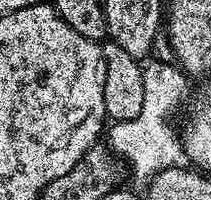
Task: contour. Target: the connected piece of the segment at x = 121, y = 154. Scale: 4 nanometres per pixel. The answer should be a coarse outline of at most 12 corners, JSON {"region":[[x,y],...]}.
{"region":[[168,38],[143,67],[143,110],[108,128],[109,147],[148,181],[186,162],[169,124],[187,76]]}

